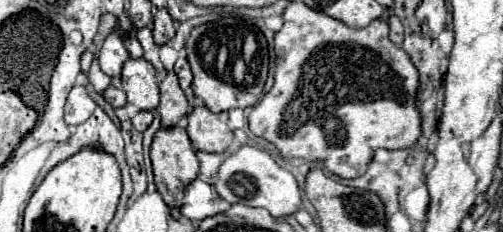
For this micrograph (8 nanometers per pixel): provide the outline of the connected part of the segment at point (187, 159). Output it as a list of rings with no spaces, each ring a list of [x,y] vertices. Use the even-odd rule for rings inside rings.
[[[174,126],[174,128],[160,128],[152,140],[152,148],[150,148],[150,160],[152,160],[152,170],[154,170],[154,182],[158,192],[162,194],[162,198],[166,200],[166,204],[174,204],[178,200],[182,200],[182,192],[186,192],[186,188],[196,180],[196,176],[200,174],[200,166],[198,166],[198,158],[190,146],[190,138],[188,134]]]

